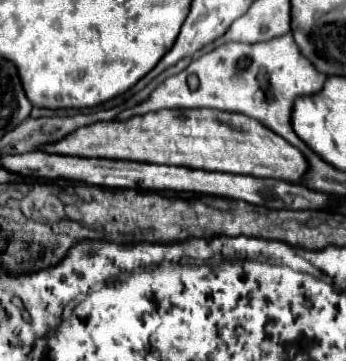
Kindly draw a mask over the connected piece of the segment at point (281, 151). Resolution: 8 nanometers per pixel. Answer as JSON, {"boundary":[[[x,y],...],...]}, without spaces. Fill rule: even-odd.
{"boundary":[[[174,109],[174,111],[156,111],[146,113],[140,117],[132,117],[128,121],[108,121],[108,123],[94,123],[90,127],[82,127],[62,139],[62,143],[54,143],[48,147],[48,153],[58,155],[78,155],[78,157],[104,157],[104,159],[130,159],[138,163],[156,163],[156,165],[184,165],[190,169],[204,169],[204,171],[222,171],[222,173],[240,173],[252,177],[272,177],[282,181],[300,181],[306,173],[306,159],[302,153],[286,143],[274,131],[268,131],[256,119],[250,119],[240,113],[226,113],[218,109]]]}

